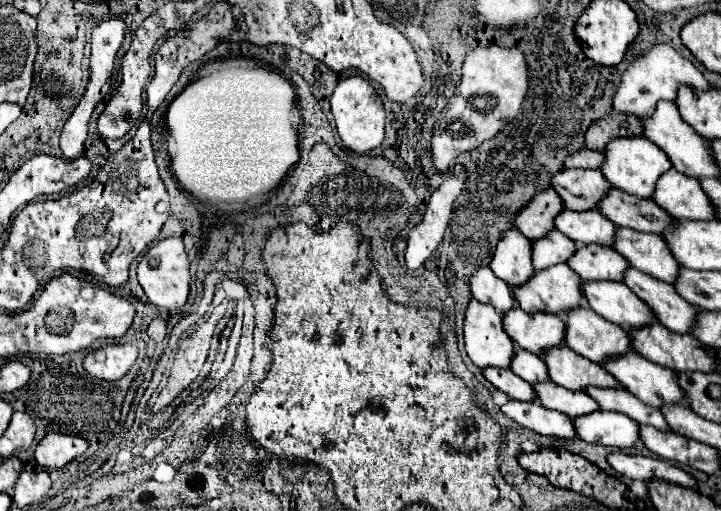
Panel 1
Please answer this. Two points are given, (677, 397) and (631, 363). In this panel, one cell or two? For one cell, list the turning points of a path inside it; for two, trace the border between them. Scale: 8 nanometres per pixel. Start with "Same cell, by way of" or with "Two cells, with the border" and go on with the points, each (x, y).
Same cell, by way of (663, 386)

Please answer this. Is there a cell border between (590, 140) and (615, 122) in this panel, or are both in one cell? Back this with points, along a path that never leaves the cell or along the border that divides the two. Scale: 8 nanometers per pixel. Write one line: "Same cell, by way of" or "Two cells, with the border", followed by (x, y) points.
Same cell, by way of (600, 136)

